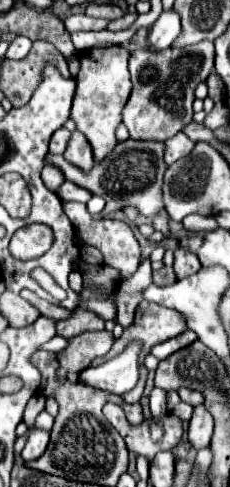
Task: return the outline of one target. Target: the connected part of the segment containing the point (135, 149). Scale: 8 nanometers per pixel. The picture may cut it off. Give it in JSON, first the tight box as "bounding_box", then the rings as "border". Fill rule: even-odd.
{"bounding_box":[47,139,167,217],"border":[[[135,139],[123,141],[111,151],[111,155],[107,155],[103,163],[97,163],[89,173],[83,173],[81,169],[75,169],[75,165],[69,165],[63,155],[57,155],[57,157],[47,155],[47,163],[59,165],[59,169],[63,169],[65,179],[93,191],[93,195],[105,197],[107,201],[103,209],[105,213],[111,213],[123,207],[135,207],[139,209],[139,213],[153,217],[163,209],[161,185],[163,185],[163,173],[167,169],[163,161],[163,143],[135,141]]]}

